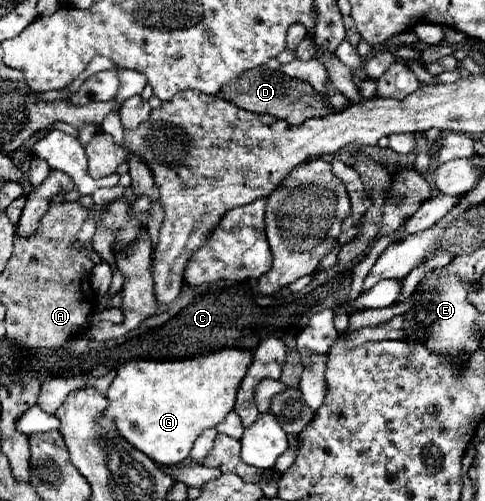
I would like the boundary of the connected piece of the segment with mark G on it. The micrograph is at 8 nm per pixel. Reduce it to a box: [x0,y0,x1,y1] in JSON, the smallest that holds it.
[104,349,252,465]

